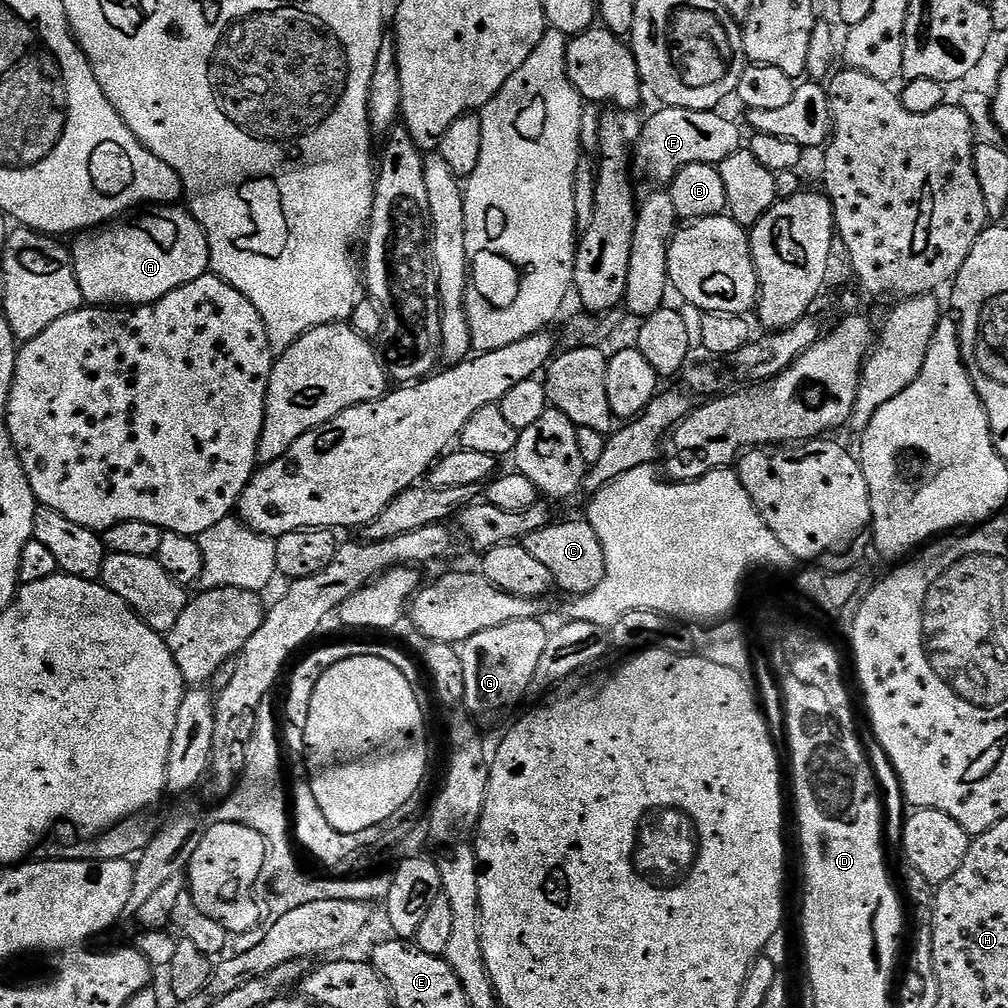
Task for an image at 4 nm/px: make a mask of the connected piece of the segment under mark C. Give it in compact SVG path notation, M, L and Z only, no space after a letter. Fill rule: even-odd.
M587 519L564 520L561 524L549 522L542 530L524 537L522 543L537 562L542 562L542 566L550 570L553 585L570 592L571 597L593 592L598 582L602 582L602 574L606 574L606 554L602 554L602 542L598 542L598 534L594 534L594 526L590 526Z

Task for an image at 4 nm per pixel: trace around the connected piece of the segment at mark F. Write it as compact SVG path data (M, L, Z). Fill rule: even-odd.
M685 108L659 109L644 124L640 137L634 140L634 168L648 182L670 182L686 166L691 164L715 164L723 162L731 152L742 147L740 128L732 120L719 116L719 111L699 112Z

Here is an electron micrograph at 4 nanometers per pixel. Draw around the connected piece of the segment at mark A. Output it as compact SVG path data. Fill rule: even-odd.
M156 206L128 218L117 218L77 235L70 244L72 265L82 286L85 301L92 306L139 306L152 304L166 294L202 278L210 272L210 246L204 233L204 227L198 223L184 206Z

